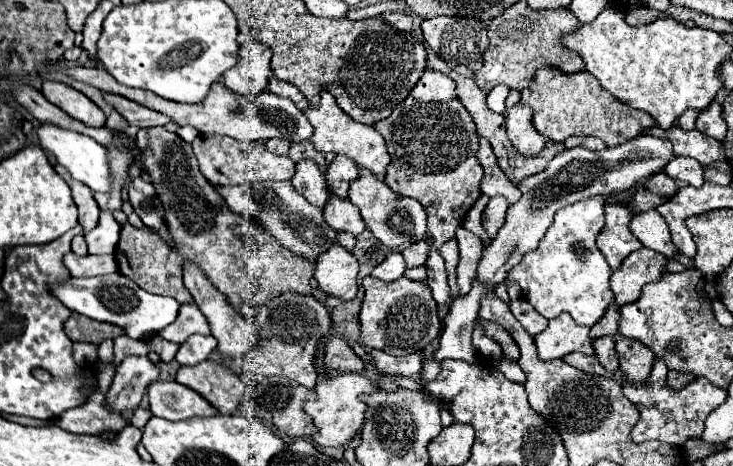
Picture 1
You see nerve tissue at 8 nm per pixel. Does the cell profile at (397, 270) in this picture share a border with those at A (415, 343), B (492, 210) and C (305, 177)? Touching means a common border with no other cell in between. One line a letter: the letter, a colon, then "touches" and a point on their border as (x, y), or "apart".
A: touches (385, 281)
B: apart
C: apart

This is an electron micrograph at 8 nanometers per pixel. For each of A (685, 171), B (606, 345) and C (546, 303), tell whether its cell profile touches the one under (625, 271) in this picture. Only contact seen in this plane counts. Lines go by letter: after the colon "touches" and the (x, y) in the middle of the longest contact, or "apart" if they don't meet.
A: apart
B: apart
C: touches (611, 288)

